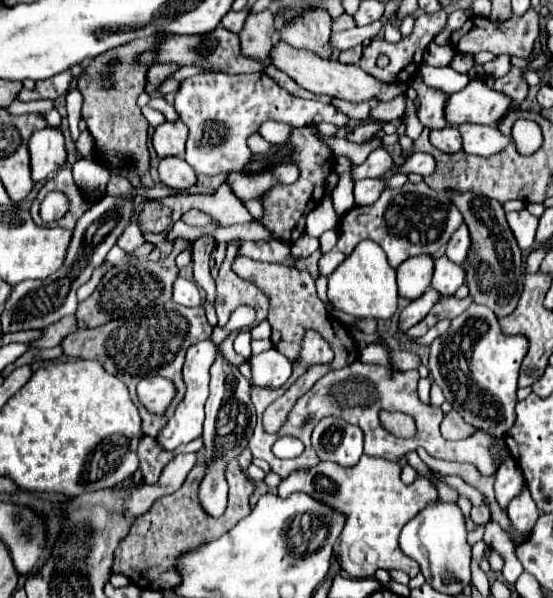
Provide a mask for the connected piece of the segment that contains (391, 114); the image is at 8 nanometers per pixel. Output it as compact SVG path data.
M405 93L397 95L395 99L391 99L391 101L387 101L387 103L377 103L377 105L373 105L373 109L371 109L371 119L385 123L385 121L399 119L403 111L405 111Z

